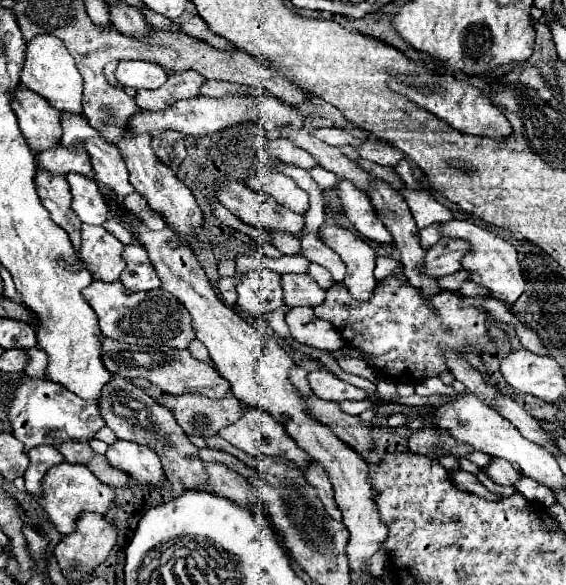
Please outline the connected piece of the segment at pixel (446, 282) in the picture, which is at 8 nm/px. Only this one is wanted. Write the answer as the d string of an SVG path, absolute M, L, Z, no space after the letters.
M457 271L457 273L453 273L453 275L439 277L439 279L437 279L437 285L439 285L439 289L445 289L445 291L451 291L451 293L457 293L457 291L459 291L459 285L465 283L467 277L469 277L469 273L461 273L461 271Z

